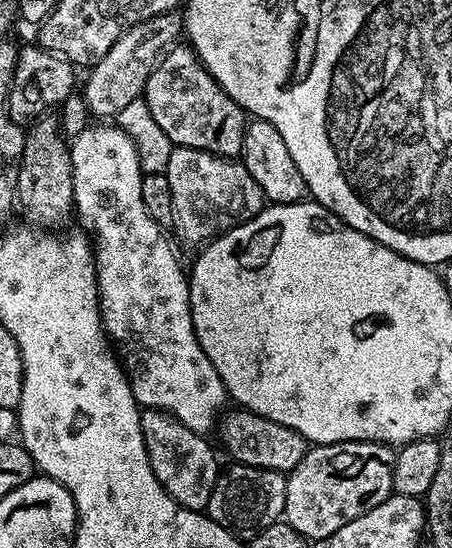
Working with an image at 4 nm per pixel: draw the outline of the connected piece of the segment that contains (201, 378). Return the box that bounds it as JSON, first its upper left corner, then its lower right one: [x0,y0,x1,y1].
[69,125,227,436]

